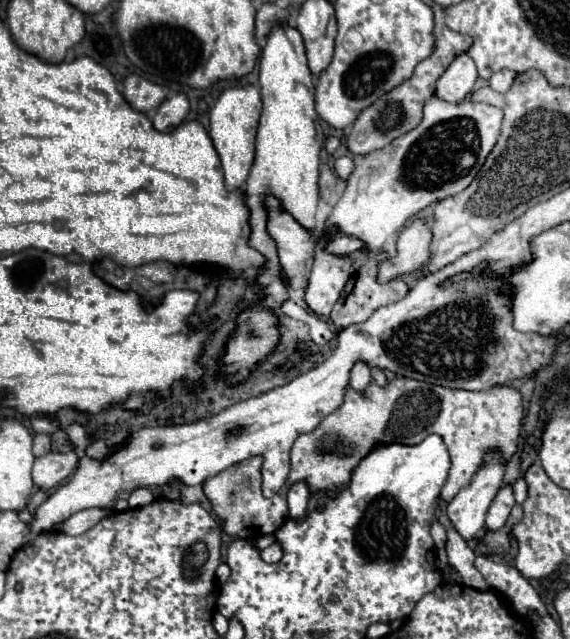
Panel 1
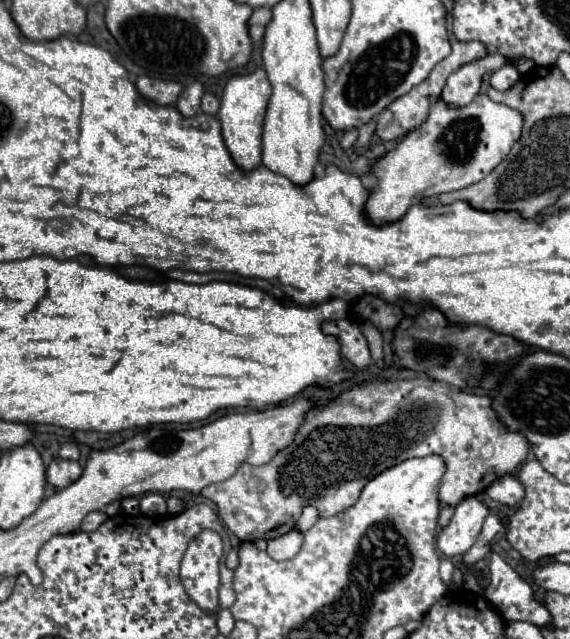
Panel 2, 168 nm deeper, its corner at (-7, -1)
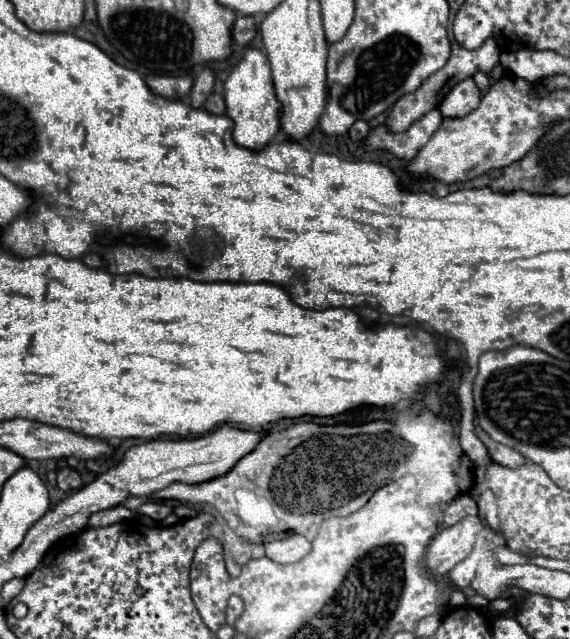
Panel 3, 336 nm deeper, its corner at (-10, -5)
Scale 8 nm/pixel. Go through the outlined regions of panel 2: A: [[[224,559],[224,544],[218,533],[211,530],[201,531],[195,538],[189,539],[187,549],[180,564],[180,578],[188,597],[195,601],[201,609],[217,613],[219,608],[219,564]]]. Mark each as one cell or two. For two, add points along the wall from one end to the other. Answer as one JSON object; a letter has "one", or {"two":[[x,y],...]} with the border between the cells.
{"A":"one"}

